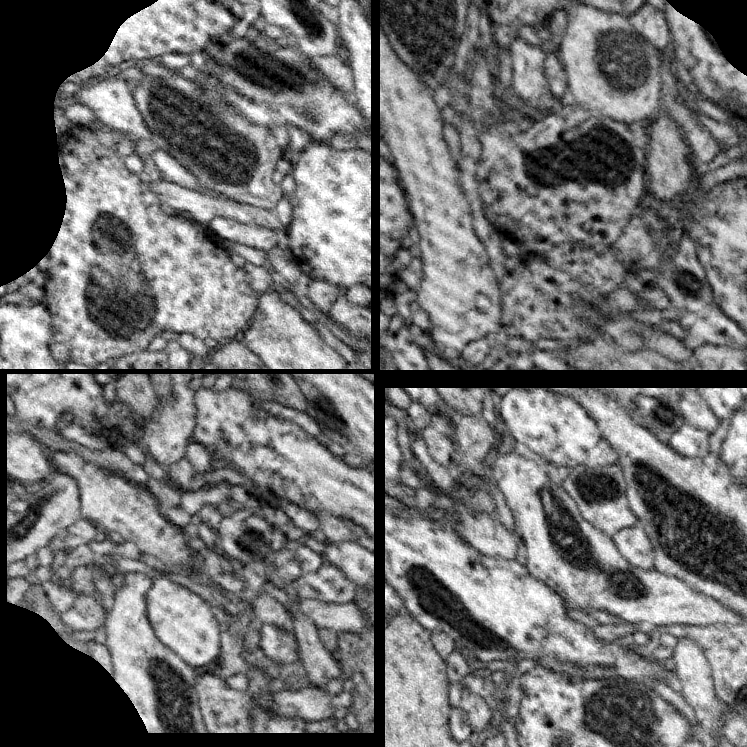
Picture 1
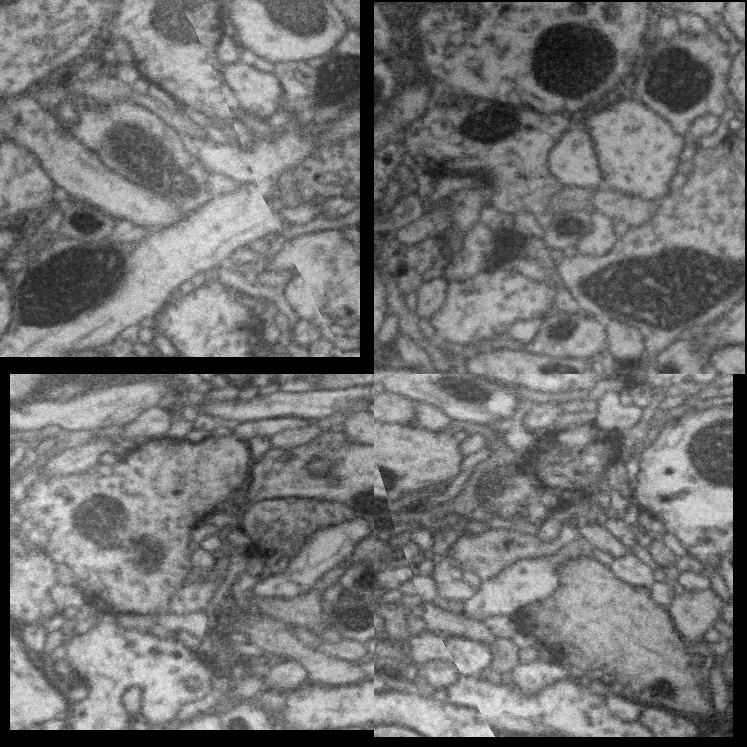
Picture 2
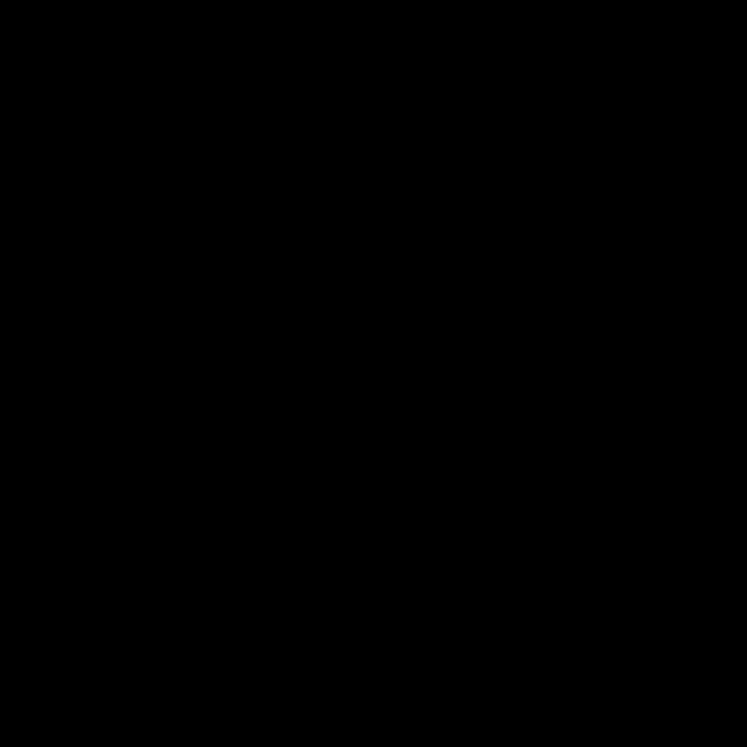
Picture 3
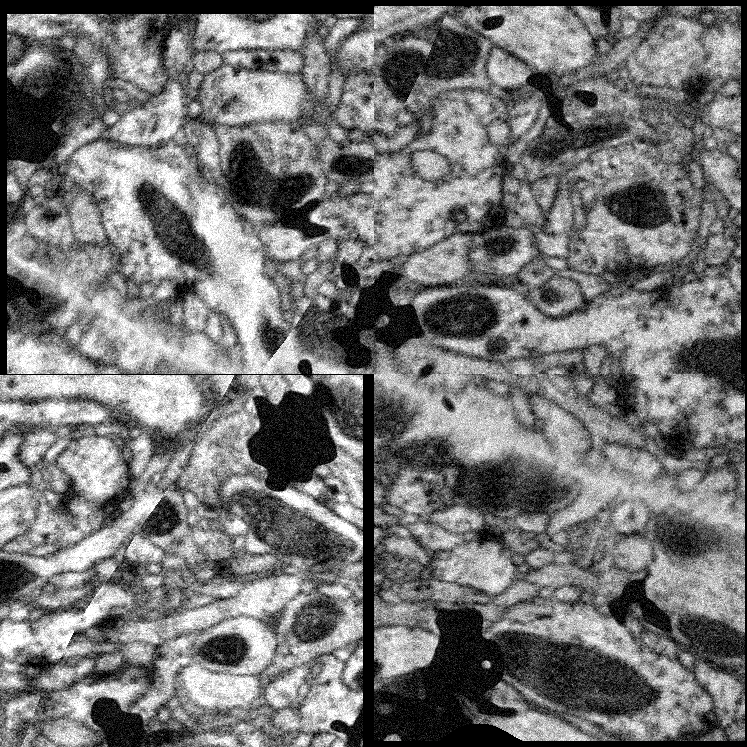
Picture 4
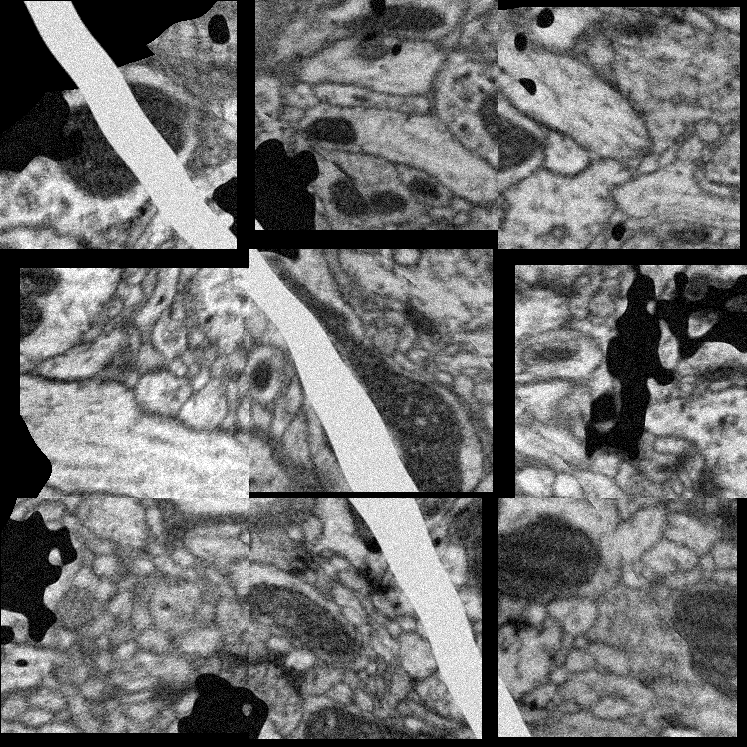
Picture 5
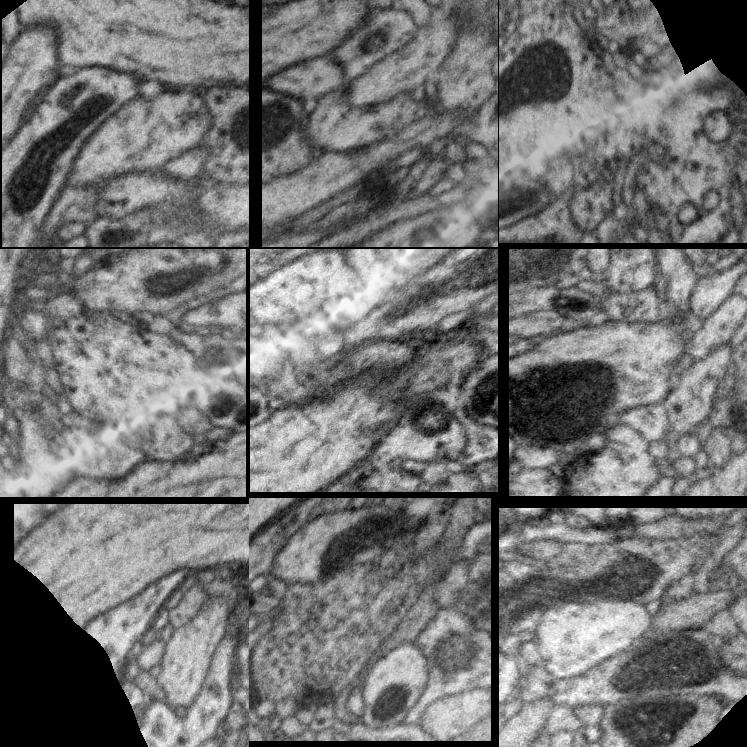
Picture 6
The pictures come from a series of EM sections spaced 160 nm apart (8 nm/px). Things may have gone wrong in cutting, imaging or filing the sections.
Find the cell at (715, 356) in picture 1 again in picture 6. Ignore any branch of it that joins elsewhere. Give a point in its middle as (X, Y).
(313, 79)

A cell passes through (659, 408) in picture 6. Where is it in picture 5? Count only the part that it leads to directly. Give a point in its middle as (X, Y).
(574, 617)

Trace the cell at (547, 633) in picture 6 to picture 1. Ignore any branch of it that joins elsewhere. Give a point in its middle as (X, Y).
(183, 621)

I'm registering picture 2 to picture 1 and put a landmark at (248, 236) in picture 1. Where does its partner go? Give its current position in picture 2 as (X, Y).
(192, 415)

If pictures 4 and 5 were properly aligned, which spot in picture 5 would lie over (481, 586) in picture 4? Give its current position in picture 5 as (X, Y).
(461, 724)

